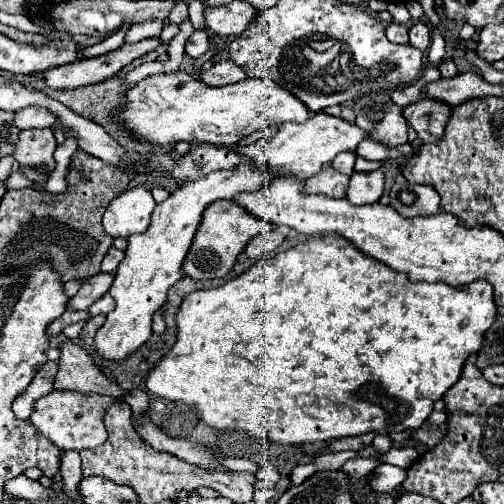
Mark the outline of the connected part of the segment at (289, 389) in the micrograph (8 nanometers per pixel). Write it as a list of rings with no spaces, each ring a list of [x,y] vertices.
[[[338,235],[314,237],[306,243],[300,243],[288,251],[280,251],[274,257],[258,259],[248,271],[226,281],[224,285],[202,289],[188,293],[182,299],[182,305],[176,313],[176,343],[172,351],[150,371],[146,379],[146,387],[168,401],[182,401],[200,413],[200,419],[212,429],[242,429],[256,437],[270,439],[280,445],[302,445],[316,441],[330,441],[350,435],[362,435],[368,431],[384,433],[384,431],[404,431],[418,429],[426,417],[432,413],[434,403],[442,399],[442,395],[458,381],[464,361],[470,353],[480,351],[486,329],[496,319],[496,303],[492,295],[492,287],[480,279],[464,287],[448,287],[444,283],[410,283],[408,275],[396,273],[390,267],[370,259],[360,253],[354,245]]]

